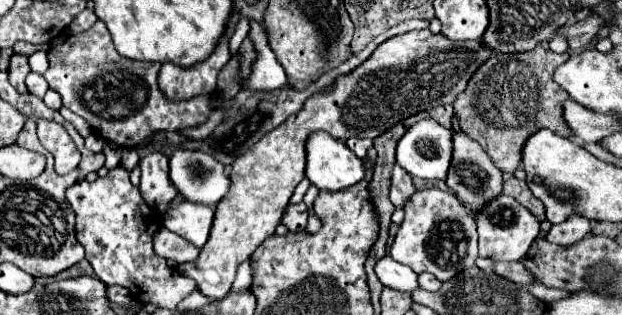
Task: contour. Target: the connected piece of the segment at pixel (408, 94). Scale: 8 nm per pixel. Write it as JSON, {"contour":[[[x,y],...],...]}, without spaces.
{"contour":[[[431,30],[399,34],[379,44],[353,74],[343,74],[325,90],[313,94],[303,110],[289,116],[233,162],[229,174],[231,188],[217,204],[207,244],[201,248],[197,260],[179,264],[177,270],[193,278],[197,290],[207,298],[225,298],[235,280],[237,266],[249,260],[265,238],[275,234],[297,182],[305,178],[305,144],[311,132],[321,130],[343,142],[351,136],[377,138],[417,112],[439,104],[453,104],[473,72],[493,54],[495,52],[481,40],[453,42]]]}

